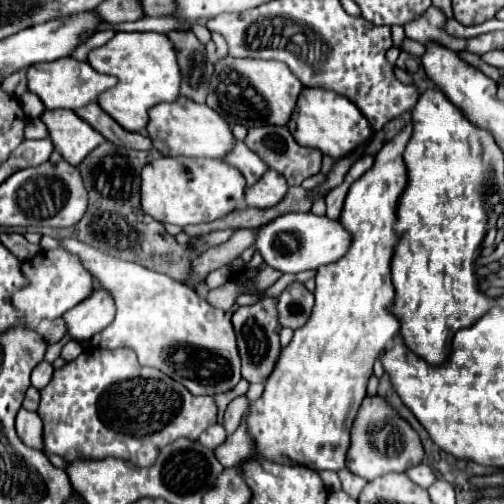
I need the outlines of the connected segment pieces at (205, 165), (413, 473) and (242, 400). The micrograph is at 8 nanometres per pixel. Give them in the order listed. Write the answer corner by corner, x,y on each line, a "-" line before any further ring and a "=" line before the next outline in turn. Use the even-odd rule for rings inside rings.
160,157
142,169
142,209
160,223
198,225
226,217
242,205
246,193
244,175
218,159
=
420,465
420,467
412,467
408,473
406,473
418,487
422,489
428,489
434,481
436,481
436,475
432,473
432,469
428,465
=
236,397
236,399
226,407
226,413
224,413
224,429
226,429
228,435
238,429
240,419
242,419
246,407
248,407
246,397

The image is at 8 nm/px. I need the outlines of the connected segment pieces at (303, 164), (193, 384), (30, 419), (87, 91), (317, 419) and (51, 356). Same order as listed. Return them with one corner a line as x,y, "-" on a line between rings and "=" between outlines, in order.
264,125
264,127
252,127
248,129
248,135
244,143
258,155
262,157
270,169
282,173
290,185
300,185
304,179
316,175
320,171
320,161
322,153
310,147
302,147
294,141
290,131
286,127
274,127
274,125
=
60,239
60,247
64,247
68,253
76,255
82,265
90,271
90,275
98,281
100,289
108,291
116,303
116,319
106,327
104,331
96,333
90,339
90,347
94,349
118,349
128,347
136,351
140,365
160,369
162,373
170,375
178,383
186,385
188,391
194,395
214,395
230,391
240,381
240,355
236,349
236,337
230,319
226,319
222,309
212,307
204,297
198,297
194,289
190,289
184,283
174,281
172,277
146,269
132,261
122,261
118,257
110,257
108,253
78,241
78,239
=
22,407
16,415
16,431
24,439
24,443
30,443
30,447
42,449
42,421
38,413
26,411
=
72,57
56,59
50,63
36,63
28,67
28,89
40,97
40,101
46,105
46,109
80,109
88,103
98,101
102,91
108,91
118,83
112,75
102,75
94,71
88,63
76,61
=
410,125
378,151
372,169
366,171
346,195
340,223
352,235
350,249
336,263
318,267
314,309
306,325
296,329
292,341
282,349
274,373
266,381
262,397
250,407
248,429
260,457
266,457
274,463
316,465
316,471
340,471
346,467
350,429
366,397
366,385
372,377
372,365
376,357
386,351
392,337
400,331
400,321
392,313
396,293
390,281
390,247
394,247
394,231
390,231
390,227
394,225
394,203
398,201
398,195
406,185
402,147
406,147
408,137
=
67,333
58,343
50,345
45,353
44,360
53,363
58,357
60,357
62,347
70,340
72,340
72,336

